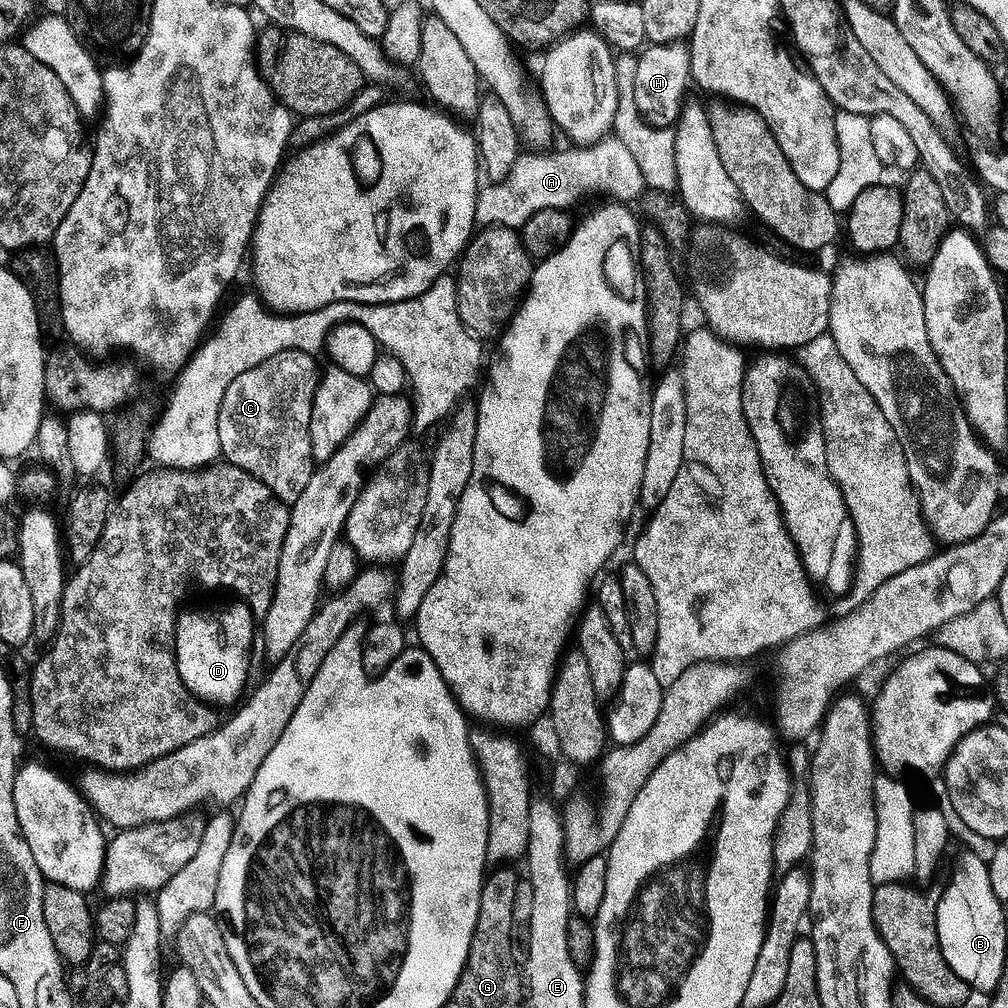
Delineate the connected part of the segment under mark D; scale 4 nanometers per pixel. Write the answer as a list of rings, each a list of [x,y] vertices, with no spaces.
[[[232,603],[236,604],[220,608],[217,612],[181,611],[176,622],[176,665],[180,677],[189,692],[209,706],[234,703],[243,694],[248,684],[248,671],[252,668],[252,643],[258,640],[258,622],[247,604]]]

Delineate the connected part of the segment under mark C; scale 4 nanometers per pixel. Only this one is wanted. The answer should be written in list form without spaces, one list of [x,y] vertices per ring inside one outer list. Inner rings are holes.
[[[302,352],[275,355],[238,378],[227,390],[219,411],[221,457],[258,478],[289,508],[306,490],[310,475],[313,404],[320,377],[316,361]]]

